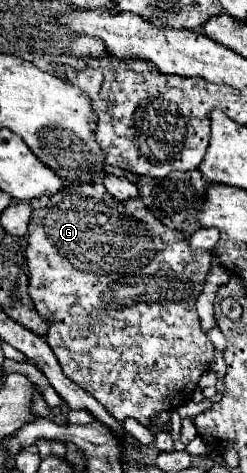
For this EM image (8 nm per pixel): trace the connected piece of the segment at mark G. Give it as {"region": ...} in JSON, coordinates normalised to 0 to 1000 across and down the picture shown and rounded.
{"region":[[[417,387],[271,391],[206,412],[190,438],[134,446],[109,510],[117,624],[142,653],[206,679],[182,721],[279,801],[360,827],[474,890],[538,882],[595,903],[652,869],[773,848],[806,797],[870,759],[870,729],[822,704],[789,653],[854,531],[773,526],[757,497],[628,463],[563,416],[474,425]]]}

